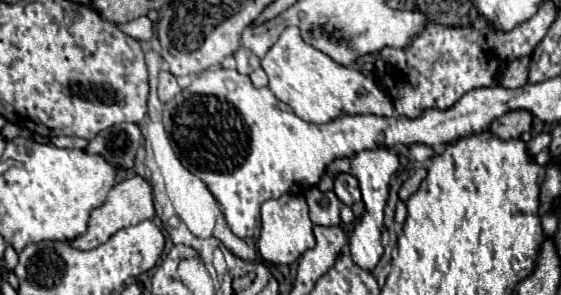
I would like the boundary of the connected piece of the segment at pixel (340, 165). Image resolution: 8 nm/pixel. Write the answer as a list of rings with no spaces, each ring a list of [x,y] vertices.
[[[335,159],[329,167],[327,167],[327,173],[331,177],[339,175],[339,173],[349,173],[349,167],[351,167],[351,159]]]

